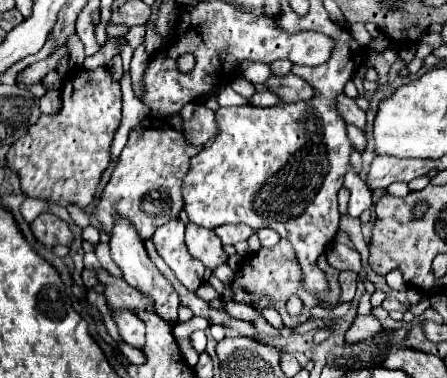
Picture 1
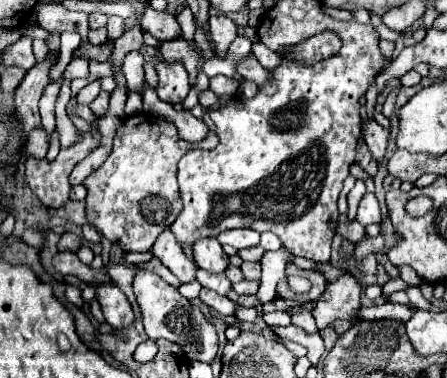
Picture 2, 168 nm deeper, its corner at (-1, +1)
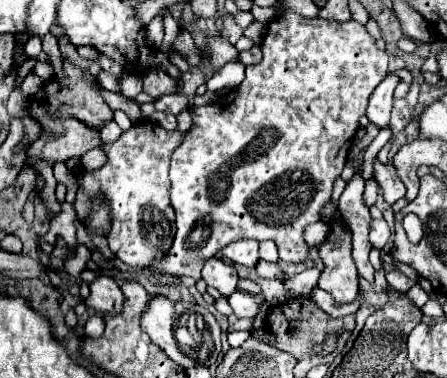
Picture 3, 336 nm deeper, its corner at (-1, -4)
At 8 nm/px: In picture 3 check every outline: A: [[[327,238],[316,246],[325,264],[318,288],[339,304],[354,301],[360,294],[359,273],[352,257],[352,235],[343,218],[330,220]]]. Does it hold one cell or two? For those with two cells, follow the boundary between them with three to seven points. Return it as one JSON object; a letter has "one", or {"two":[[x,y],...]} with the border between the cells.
{"A":"one"}

